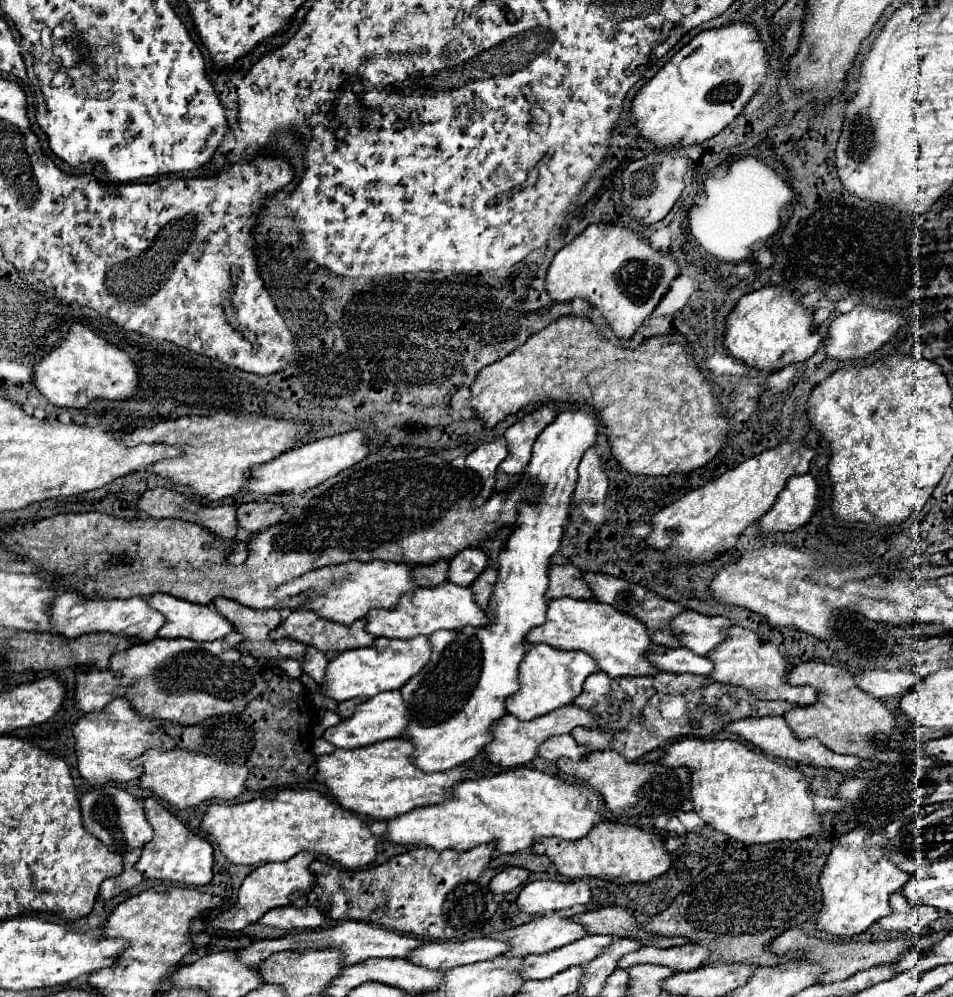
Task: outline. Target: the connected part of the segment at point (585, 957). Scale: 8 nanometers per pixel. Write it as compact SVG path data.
M586 936L546 954L530 954L522 966L522 978L544 980L574 964L586 964L602 954L602 950L606 950L614 940L614 936Z

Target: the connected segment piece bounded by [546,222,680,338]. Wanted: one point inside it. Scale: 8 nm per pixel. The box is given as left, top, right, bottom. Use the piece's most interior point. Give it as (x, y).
(620, 273)

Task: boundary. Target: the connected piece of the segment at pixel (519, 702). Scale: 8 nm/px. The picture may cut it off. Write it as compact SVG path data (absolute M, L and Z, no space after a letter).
M534 644L520 664L520 690L506 702L506 710L520 720L534 720L544 716L560 706L574 702L574 698L582 692L584 680L594 672L598 672L598 664L586 652L562 652L548 644Z

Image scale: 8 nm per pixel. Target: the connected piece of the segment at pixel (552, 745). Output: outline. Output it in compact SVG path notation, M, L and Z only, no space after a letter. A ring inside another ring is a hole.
M570 734L554 736L554 738L546 740L546 742L540 746L540 756L542 756L544 760L550 760L550 762L556 762L556 760L562 758L562 756L568 756L568 758L572 758L572 760L580 760L586 752L588 752L588 746L578 744Z

